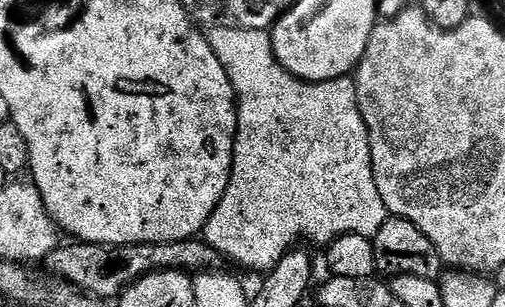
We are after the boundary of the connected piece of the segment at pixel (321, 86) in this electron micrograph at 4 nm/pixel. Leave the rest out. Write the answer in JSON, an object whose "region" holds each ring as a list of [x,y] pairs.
{"region":[[[210,28],[207,36],[211,43],[211,51],[215,51],[219,63],[223,63],[223,71],[227,71],[233,84],[233,90],[237,92],[237,142],[233,152],[233,166],[231,167],[231,179],[227,183],[227,191],[215,207],[211,219],[205,224],[203,240],[216,253],[220,253],[226,262],[234,261],[235,264],[242,265],[245,269],[254,269],[258,275],[261,275],[274,269],[279,263],[279,259],[283,259],[283,255],[298,243],[327,247],[343,235],[363,235],[370,239],[373,238],[379,231],[379,227],[383,227],[383,223],[391,214],[389,208],[383,203],[383,195],[379,195],[379,187],[375,187],[375,171],[371,167],[371,143],[369,142],[369,132],[363,123],[363,115],[359,111],[356,80],[352,76],[336,77],[330,81],[299,80],[279,63],[273,50],[272,36],[263,29]]]}

